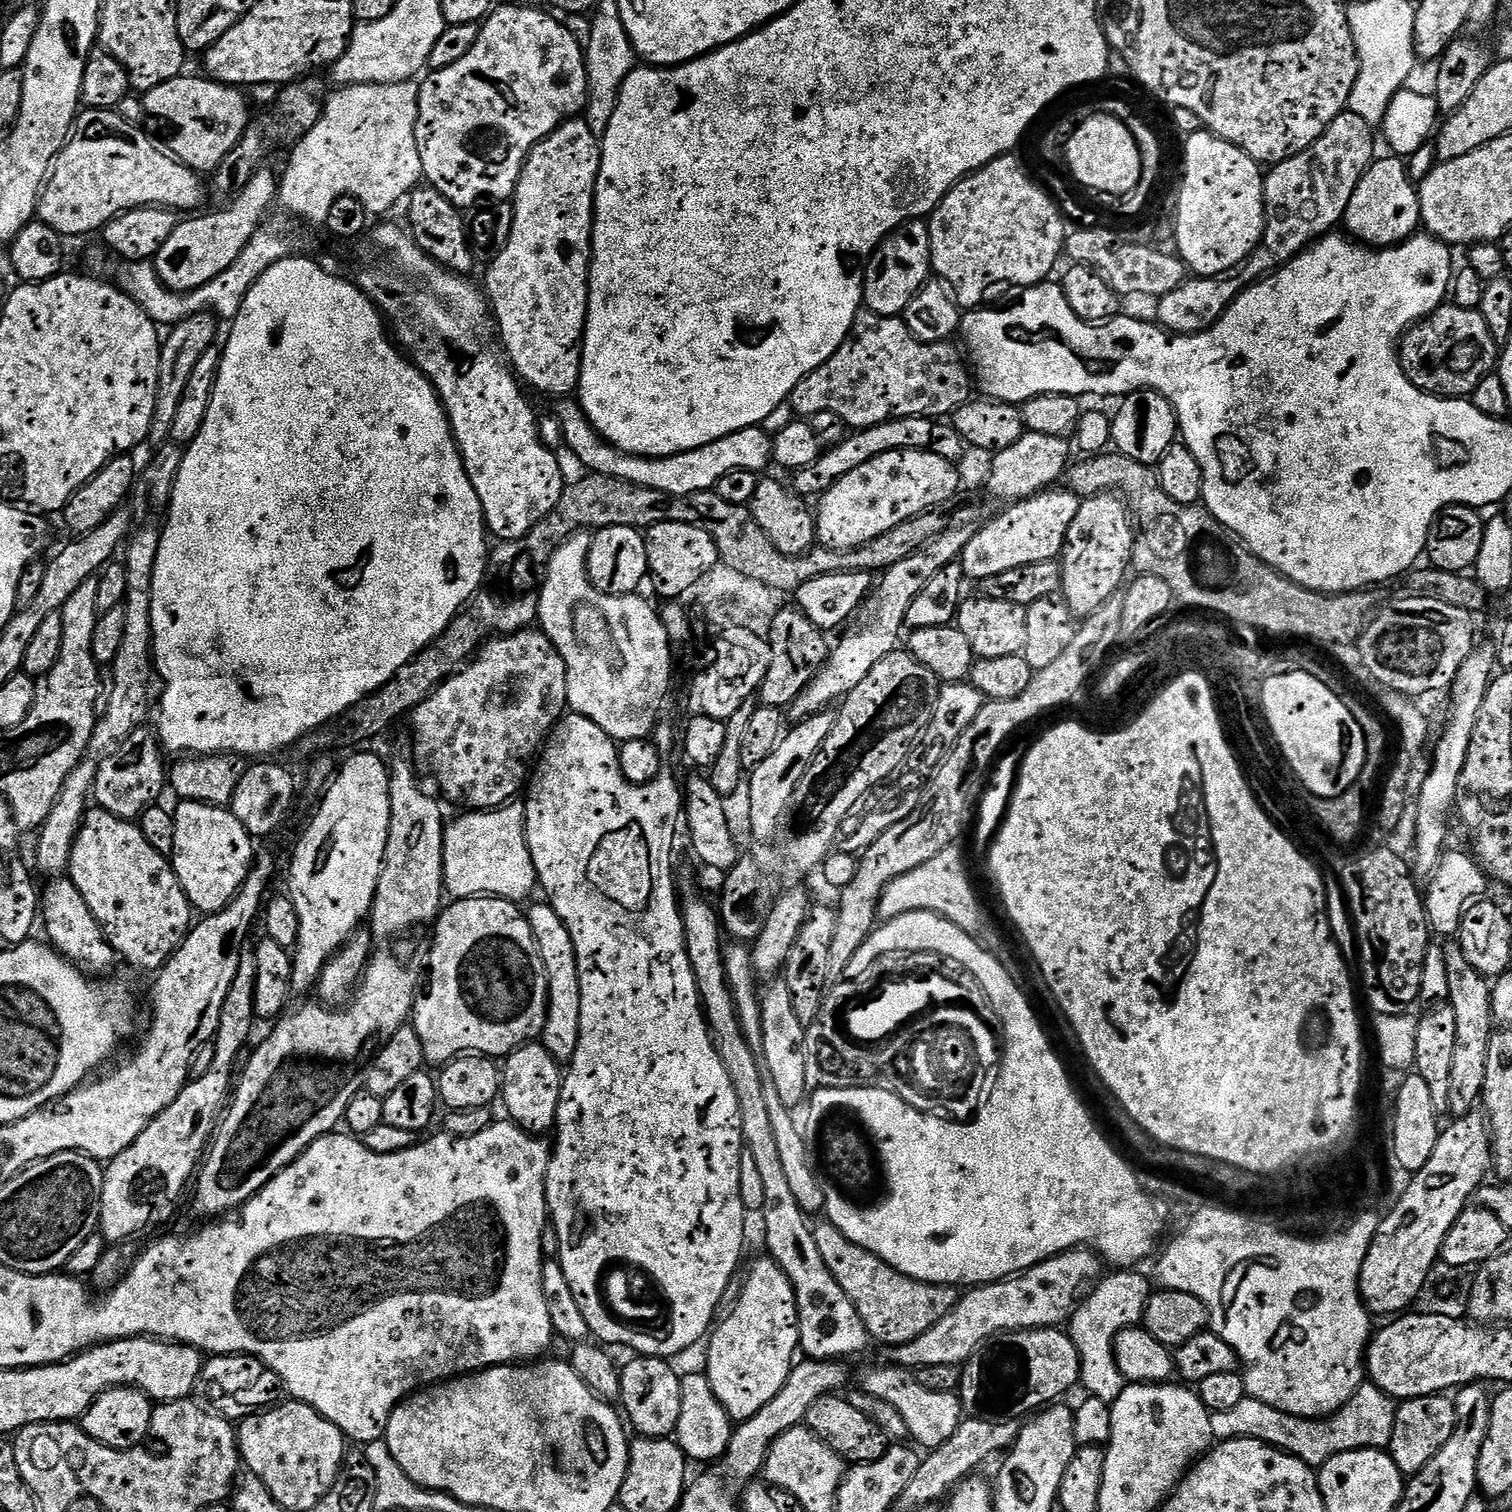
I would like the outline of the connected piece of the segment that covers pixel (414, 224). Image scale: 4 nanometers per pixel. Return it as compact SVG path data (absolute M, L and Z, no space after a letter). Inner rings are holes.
M417 186L407 197L408 224L407 231L416 245L427 254L431 260L438 262L446 270L457 272L459 276L472 274L478 268L478 262L472 253L470 237L466 227L466 220L462 217L461 209L451 204L437 188L431 186Z

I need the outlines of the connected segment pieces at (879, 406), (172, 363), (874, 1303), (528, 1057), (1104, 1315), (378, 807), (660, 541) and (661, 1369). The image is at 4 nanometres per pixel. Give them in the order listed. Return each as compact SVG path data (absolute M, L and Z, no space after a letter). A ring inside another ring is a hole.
M861 310L848 331L848 337L842 342L842 346L838 346L836 353L822 366L814 369L807 379L794 386L790 397L793 413L800 418L811 418L814 414L827 412L838 414L844 425L852 430L911 416L951 417L952 413L957 412L974 396L973 373L961 349L956 349L954 345L952 342L927 344L914 338L900 316L883 316L877 312Z
M200 312L192 317L178 321L163 337L158 362L158 390L154 398L154 418L150 422L147 443L152 446L169 443L174 418L178 414L178 402L182 402L182 394L186 394L186 382L190 382L190 373L194 365L217 343L217 317L212 312ZM169 334L169 336L168 336Z
M827 1222L813 1227L814 1242L818 1242L818 1250L822 1254L822 1262L834 1274L838 1286L846 1290L846 1298L854 1302L854 1310L862 1318L869 1337L883 1346L895 1346L914 1342L930 1326L934 1326L952 1307L960 1301L962 1295L959 1287L951 1284L927 1284L921 1280L902 1274L897 1268L891 1268L882 1258L870 1254L870 1250L862 1250L838 1226Z
M529 1042L515 1048L515 1050L508 1053L502 1064L502 1105L504 1104L505 1110L508 1111L507 1119L511 1123L517 1124L523 1132L531 1132L537 1138L551 1133L556 1127L561 1083L561 1065L550 1054L550 1050L544 1048L543 1043Z
M1116 1270L1113 1276L1105 1275L1091 1289L1093 1292L1088 1297L1085 1295L1072 1309L1066 1324L1066 1331L1080 1355L1079 1383L1085 1388L1083 1391L1094 1398L1102 1398L1102 1402L1110 1405L1120 1397L1126 1386L1122 1370L1118 1370L1118 1362L1114 1358L1116 1336L1122 1330L1137 1327L1143 1321L1146 1302L1154 1291L1150 1280L1148 1285L1147 1278L1136 1271L1140 1270Z
M356 752L339 765L332 783L323 793L324 801L312 816L308 829L296 844L289 870L287 895L298 914L298 942L292 958L292 991L311 993L320 981L326 962L369 919L380 871L384 865L386 842L390 830L390 768L372 752Z
M662 522L647 529L644 541L646 542L646 554L648 555L648 576L652 588L664 598L684 598L688 591L700 584L704 576L714 570L716 564L720 563L720 551L706 534L698 526L690 526L682 522Z
M637 1355L632 1359L636 1360L625 1363L620 1370L620 1400L627 1423L631 1427L633 1424L640 1436L671 1437L678 1426L678 1414L682 1414L681 1373L675 1372L668 1365L671 1363L659 1356Z

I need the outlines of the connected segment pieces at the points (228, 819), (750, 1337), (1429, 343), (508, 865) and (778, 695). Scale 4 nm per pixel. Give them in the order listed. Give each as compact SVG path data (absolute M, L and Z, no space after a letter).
M185 800L174 808L174 850L172 868L176 871L182 890L188 895L188 903L200 914L220 912L238 895L242 882L254 863L253 837L234 818L227 807L215 808Z
M763 1259L749 1266L738 1306L734 1306L730 1318L720 1320L715 1325L707 1341L708 1381L718 1402L722 1402L728 1415L736 1422L758 1414L758 1410L762 1410L762 1406L766 1406L766 1402L770 1402L774 1394L782 1390L792 1372L800 1346L796 1295L790 1278L775 1260Z
M1445 302L1427 316L1425 320L1421 320L1419 324L1409 327L1404 333L1399 345L1400 365L1404 367L1404 373L1408 376L1408 381L1414 386L1418 386L1424 392L1431 392L1437 396L1445 398L1468 398L1471 397L1473 390L1478 386L1478 382L1482 382L1482 378L1493 375L1494 369L1498 364L1498 346L1494 342L1494 338L1490 334L1490 326L1486 326L1486 318L1482 318L1482 314L1477 309L1462 309L1458 305L1451 302Z
M509 802L504 805L502 808L494 808L491 810L472 810L467 813L469 816L460 816L456 821L449 823L444 829L444 883L446 885L446 892L452 900L469 900L472 896L498 896L501 900L511 900L513 902L524 902L524 899L531 894L532 891L537 891L538 881L536 879L536 871L534 870L534 862L532 861L532 855L528 849L528 839L524 833L524 805L520 802Z
M787 606L781 610L781 613L774 618L772 632L770 635L770 645L772 648L772 661L769 669L766 670L765 678L761 682L758 689L758 700L760 704L768 704L772 708L781 710L787 709L798 698L798 694L802 692L804 687L812 681L816 671L824 665L824 659L830 651L830 644L824 641L825 633L818 626L814 626L814 622L810 622L810 618L806 618L806 614L795 606Z

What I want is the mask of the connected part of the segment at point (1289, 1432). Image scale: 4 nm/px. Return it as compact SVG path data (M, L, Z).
M1371 1382L1361 1384L1359 1390L1355 1392L1354 1398L1348 1400L1340 1411L1334 1413L1331 1418L1318 1420L1303 1420L1300 1416L1291 1416L1282 1410L1274 1410L1274 1406L1266 1406L1266 1402L1245 1398L1242 1402L1238 1402L1238 1406L1233 1406L1231 1410L1212 1413L1212 1435L1220 1442L1241 1438L1261 1440L1262 1443L1270 1444L1273 1448L1281 1448L1283 1452L1296 1456L1314 1470L1318 1470L1327 1460L1343 1452L1354 1452L1358 1449L1387 1449L1390 1434L1393 1433L1397 1407L1397 1403L1391 1396L1388 1396Z

